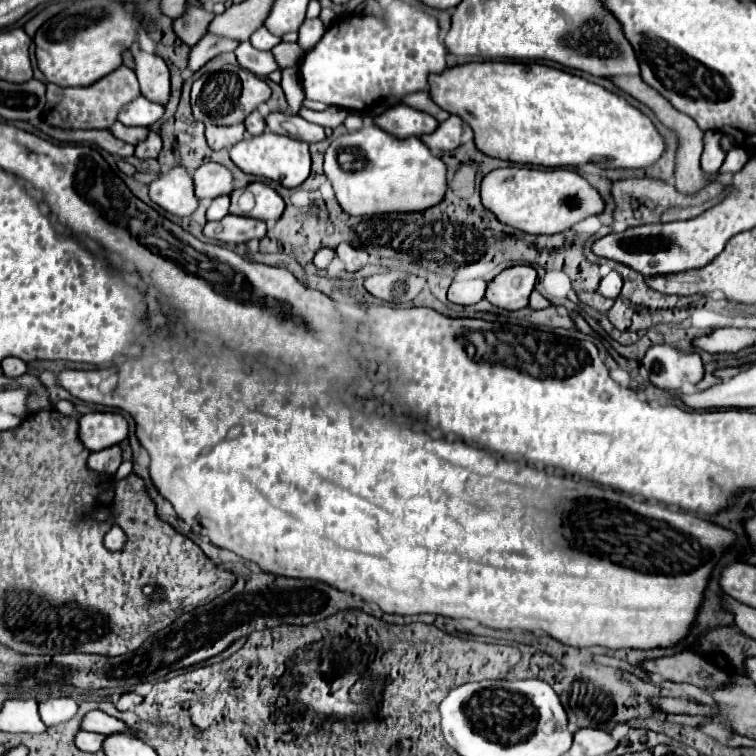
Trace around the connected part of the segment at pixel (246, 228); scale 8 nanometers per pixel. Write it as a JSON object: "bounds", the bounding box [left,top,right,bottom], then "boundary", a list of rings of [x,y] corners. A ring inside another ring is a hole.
{"bounds":[204,215,266,243],"boundary":[[[226,215],[222,221],[206,223],[204,235],[220,243],[248,243],[250,239],[262,239],[266,235],[266,223],[250,217]]]}

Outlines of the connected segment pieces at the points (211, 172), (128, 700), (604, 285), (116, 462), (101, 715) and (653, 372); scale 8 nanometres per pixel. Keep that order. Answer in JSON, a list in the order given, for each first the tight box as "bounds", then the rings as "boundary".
[{"bounds":[194,163,232,199],"boundary":[[[204,163],[194,173],[194,193],[198,199],[214,199],[232,193],[232,173],[218,163]]]},{"bounds":[116,693,142,711],"boundary":[[[122,693],[120,699],[118,699],[118,703],[116,703],[116,707],[118,707],[120,711],[128,711],[128,709],[132,709],[136,703],[140,703],[140,701],[142,701],[142,697],[140,697],[138,693]]]},{"bounds":[600,271,622,299],"boundary":[[[610,271],[602,281],[600,281],[600,295],[608,297],[608,299],[616,299],[620,295],[620,287],[622,287],[622,279],[616,271]]]},{"bounds":[88,445,122,475],"boundary":[[[118,445],[90,453],[90,457],[88,457],[88,469],[98,471],[98,473],[108,473],[108,475],[114,475],[116,469],[120,467],[120,463],[122,463],[122,455],[120,455]]]},{"bounds":[80,709,128,735],"boundary":[[[96,709],[96,711],[88,711],[88,713],[82,717],[80,729],[84,729],[84,731],[94,731],[94,733],[102,733],[102,735],[112,735],[112,733],[116,733],[116,731],[128,731],[128,727],[126,727],[122,721],[106,715],[104,711],[98,711],[98,709]]]},{"bounds":[642,345,704,391],"boundary":[[[654,345],[642,359],[642,367],[650,373],[652,385],[672,391],[684,383],[696,385],[704,377],[704,365],[698,353],[680,353],[670,345]]]}]

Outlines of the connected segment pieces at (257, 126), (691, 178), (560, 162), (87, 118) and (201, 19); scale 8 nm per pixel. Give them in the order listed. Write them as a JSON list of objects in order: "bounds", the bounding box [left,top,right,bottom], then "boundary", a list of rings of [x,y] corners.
[{"bounds":[244,111,266,135],"boundary":[[[254,111],[252,115],[248,115],[248,119],[244,121],[244,125],[246,125],[246,131],[250,135],[262,135],[266,131],[266,123],[264,123],[264,119],[262,119],[262,115],[258,111]]]},{"bounds":[608,75,714,193],"boundary":[[[616,75],[616,77],[608,77],[618,89],[622,89],[624,93],[632,95],[634,99],[638,99],[640,103],[648,105],[654,115],[658,117],[658,121],[668,127],[670,131],[674,131],[676,139],[678,139],[678,149],[676,149],[676,169],[674,169],[674,177],[676,177],[676,189],[680,193],[696,193],[698,189],[702,189],[706,183],[714,181],[714,177],[704,177],[702,169],[700,169],[700,155],[702,155],[702,149],[704,149],[704,131],[696,125],[694,119],[690,119],[688,115],[676,111],[656,89],[652,89],[650,85],[646,85],[642,81],[640,75]]]},{"bounds":[428,61,664,169],"boundary":[[[484,61],[454,65],[448,67],[448,71],[428,77],[428,93],[436,105],[440,103],[444,111],[458,115],[474,131],[474,143],[484,155],[496,159],[538,167],[574,167],[582,163],[594,163],[602,169],[640,169],[652,165],[664,153],[664,141],[654,129],[652,121],[626,99],[582,77],[540,63]]]},{"bounds":[44,65,140,129],"boundary":[[[126,65],[118,67],[110,75],[102,77],[90,87],[58,87],[54,83],[46,85],[46,107],[44,123],[56,129],[108,129],[116,123],[120,109],[140,95],[138,79]]]},{"bounds":[174,7,214,47],"boundary":[[[188,7],[188,11],[174,21],[174,31],[184,43],[188,43],[188,47],[194,47],[208,33],[208,25],[212,19],[214,15],[206,9]]]}]

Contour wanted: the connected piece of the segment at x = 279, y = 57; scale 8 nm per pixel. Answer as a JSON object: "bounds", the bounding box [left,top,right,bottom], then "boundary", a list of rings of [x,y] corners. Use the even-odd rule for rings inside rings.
{"bounds":[272,43,304,69],"boundary":[[[280,43],[272,49],[272,55],[274,55],[274,61],[278,63],[280,69],[286,69],[286,67],[298,67],[302,63],[302,57],[304,57],[304,51],[300,49],[298,43]]]}

